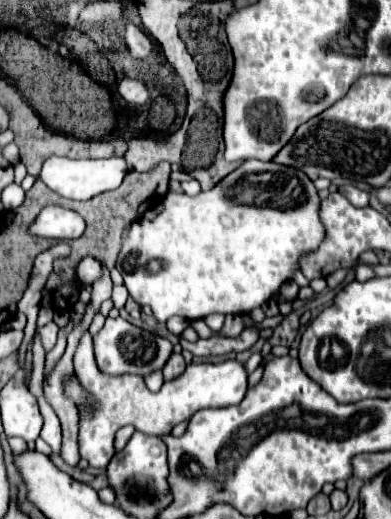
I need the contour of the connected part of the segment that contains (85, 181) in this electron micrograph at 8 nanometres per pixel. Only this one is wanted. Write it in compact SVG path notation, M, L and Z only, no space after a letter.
M51 156L43 162L39 178L41 178L41 182L45 182L53 192L57 192L63 198L89 200L101 192L115 190L123 182L127 172L129 172L129 168L127 168L127 162L123 156L97 158L97 160L73 160L73 158Z

